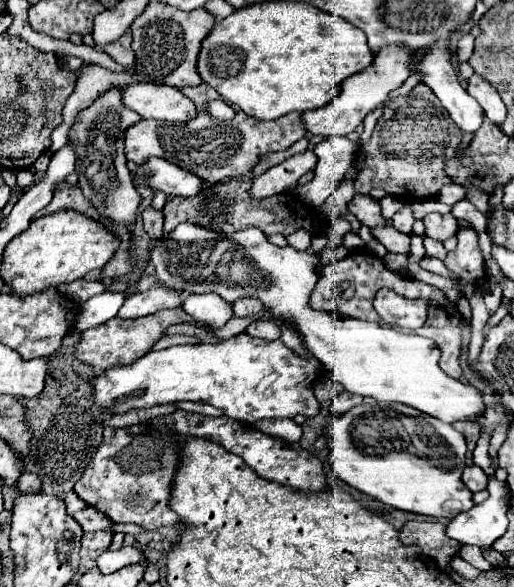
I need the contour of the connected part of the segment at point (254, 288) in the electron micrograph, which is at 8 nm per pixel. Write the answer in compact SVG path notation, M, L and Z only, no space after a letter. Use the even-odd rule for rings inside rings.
M182 222L174 232L154 240L150 262L162 286L180 290L186 296L214 292L228 304L240 298L258 298L266 312L272 314L272 320L298 332L306 350L322 362L331 378L352 394L372 396L378 402L402 402L448 424L474 420L484 410L482 394L472 384L462 384L442 372L438 366L440 350L430 338L402 334L378 322L314 310L310 306L310 294L320 276L320 254L298 252L290 246L278 248L254 226L224 234ZM226 268L240 268L242 274L236 280L234 276L226 280Z

